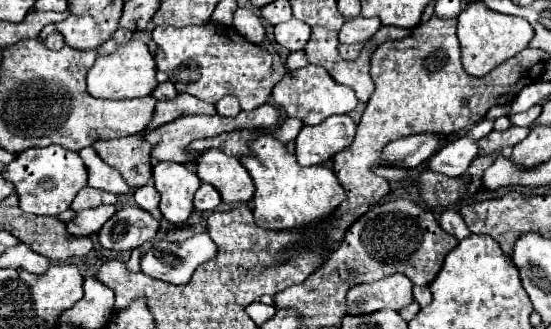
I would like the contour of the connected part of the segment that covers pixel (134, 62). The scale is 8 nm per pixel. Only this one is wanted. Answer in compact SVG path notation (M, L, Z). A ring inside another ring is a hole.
M130 39L128 43L116 47L110 55L98 55L96 63L90 67L86 75L86 87L92 97L98 99L130 99L130 97L146 97L158 85L156 81L156 63L150 55L146 43L142 39Z

